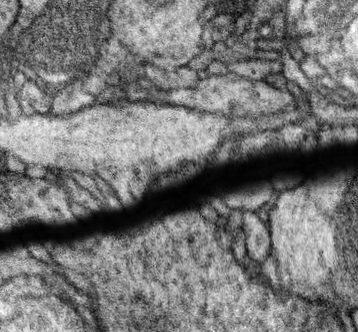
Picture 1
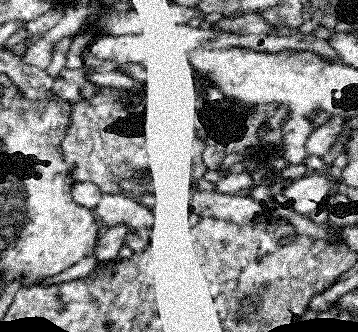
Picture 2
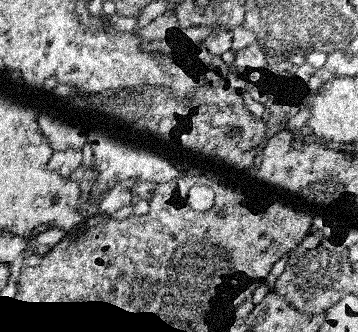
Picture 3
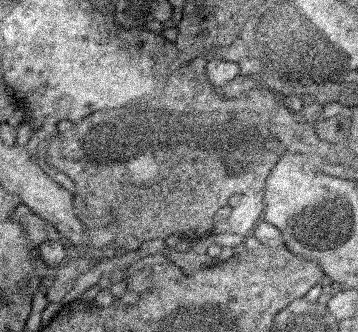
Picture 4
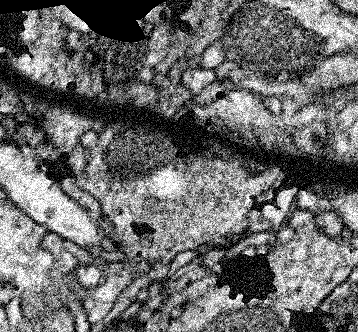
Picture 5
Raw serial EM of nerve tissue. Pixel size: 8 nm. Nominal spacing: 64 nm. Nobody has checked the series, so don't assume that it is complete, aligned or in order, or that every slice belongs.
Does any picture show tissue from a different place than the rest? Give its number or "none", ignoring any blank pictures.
none

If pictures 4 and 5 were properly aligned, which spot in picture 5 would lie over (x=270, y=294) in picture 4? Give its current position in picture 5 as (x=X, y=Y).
(x=310, y=286)

